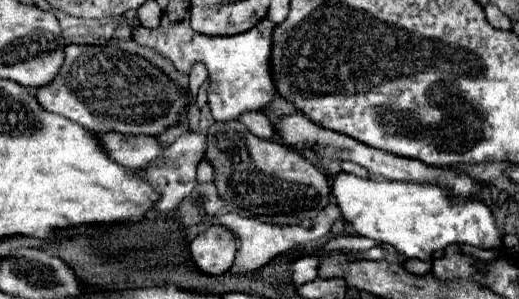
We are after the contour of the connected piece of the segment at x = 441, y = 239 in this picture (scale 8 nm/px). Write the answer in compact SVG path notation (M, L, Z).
M340 172L332 182L332 196L342 218L366 238L390 244L406 258L428 260L434 250L450 244L470 244L482 250L500 250L502 234L494 224L492 210L480 200L450 200L430 184L406 184L390 180L364 180Z

